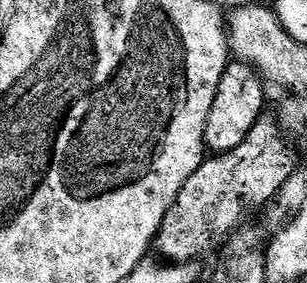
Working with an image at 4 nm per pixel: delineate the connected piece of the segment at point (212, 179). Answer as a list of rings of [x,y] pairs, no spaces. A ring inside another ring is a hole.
[[[214,155],[202,162],[196,173],[184,181],[184,189],[180,189],[160,225],[156,251],[158,247],[162,259],[171,264],[189,264],[198,261],[205,251],[221,248],[239,230],[238,222],[244,217],[238,195],[242,195],[242,163],[238,163],[238,159]]]

